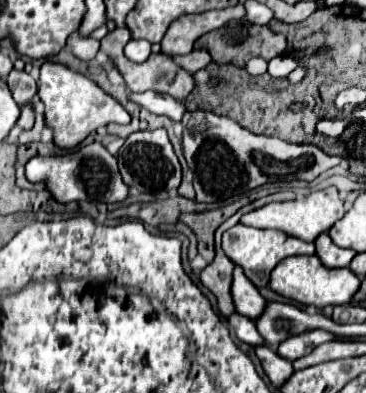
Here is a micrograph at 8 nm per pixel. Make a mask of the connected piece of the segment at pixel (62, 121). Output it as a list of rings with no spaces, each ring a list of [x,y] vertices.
[[[45,62],[39,74],[39,98],[45,104],[45,124],[53,130],[53,142],[59,148],[75,148],[83,142],[91,132],[99,126],[107,126],[111,122],[129,124],[131,116],[127,110],[115,102],[109,94],[103,94],[89,78],[75,74],[67,66]]]

